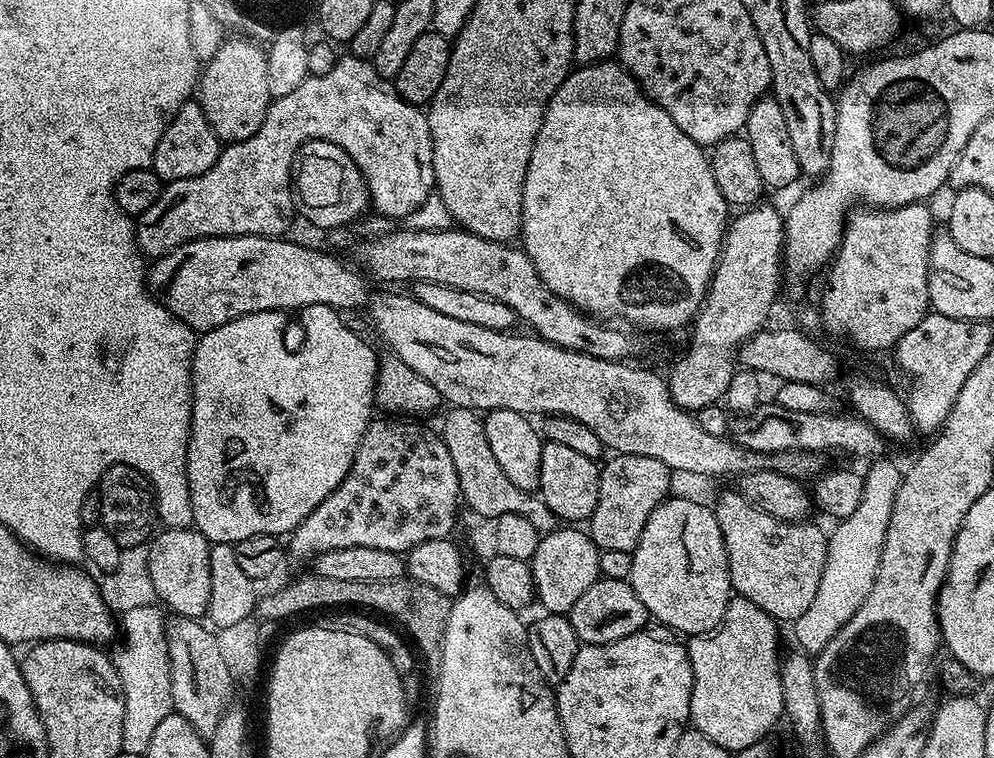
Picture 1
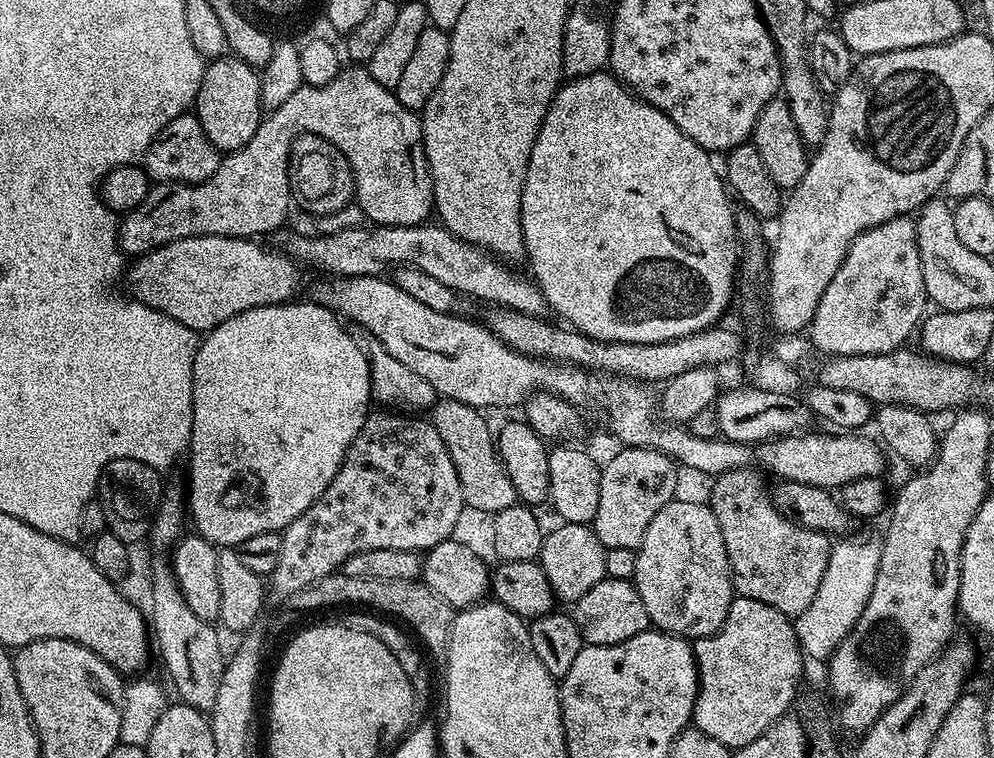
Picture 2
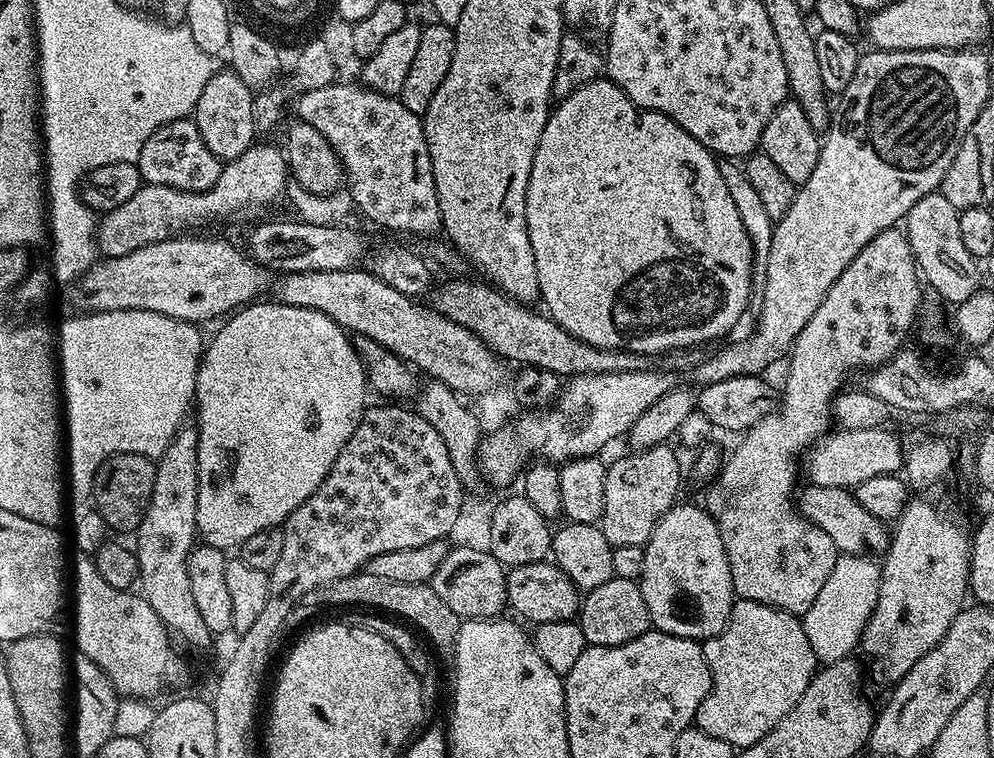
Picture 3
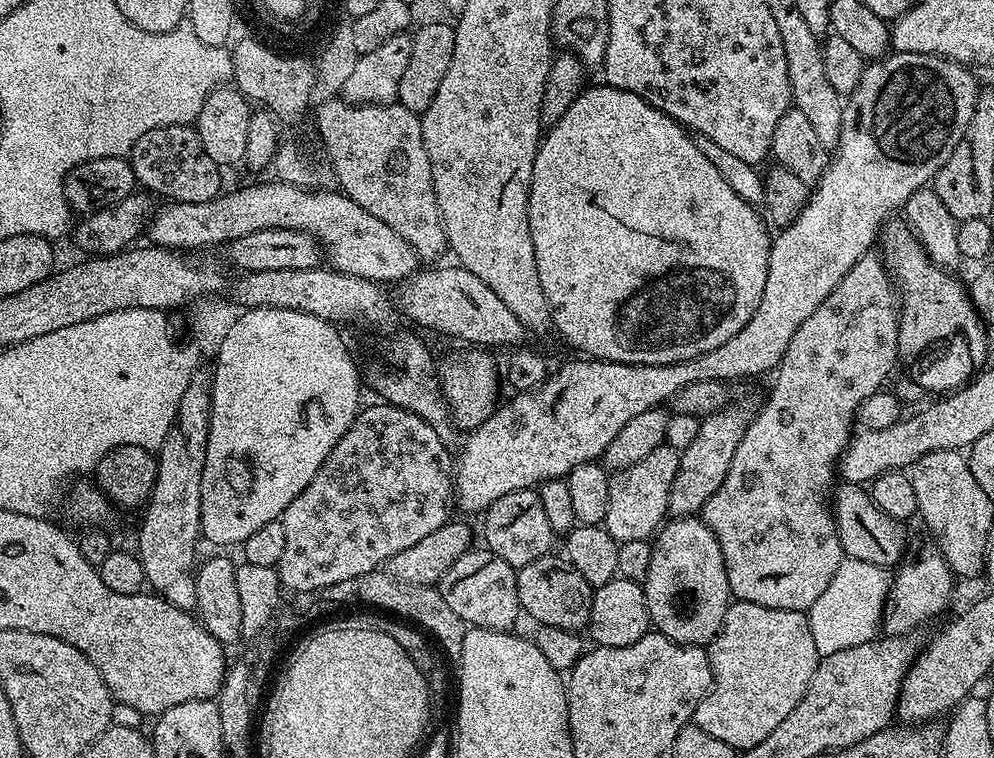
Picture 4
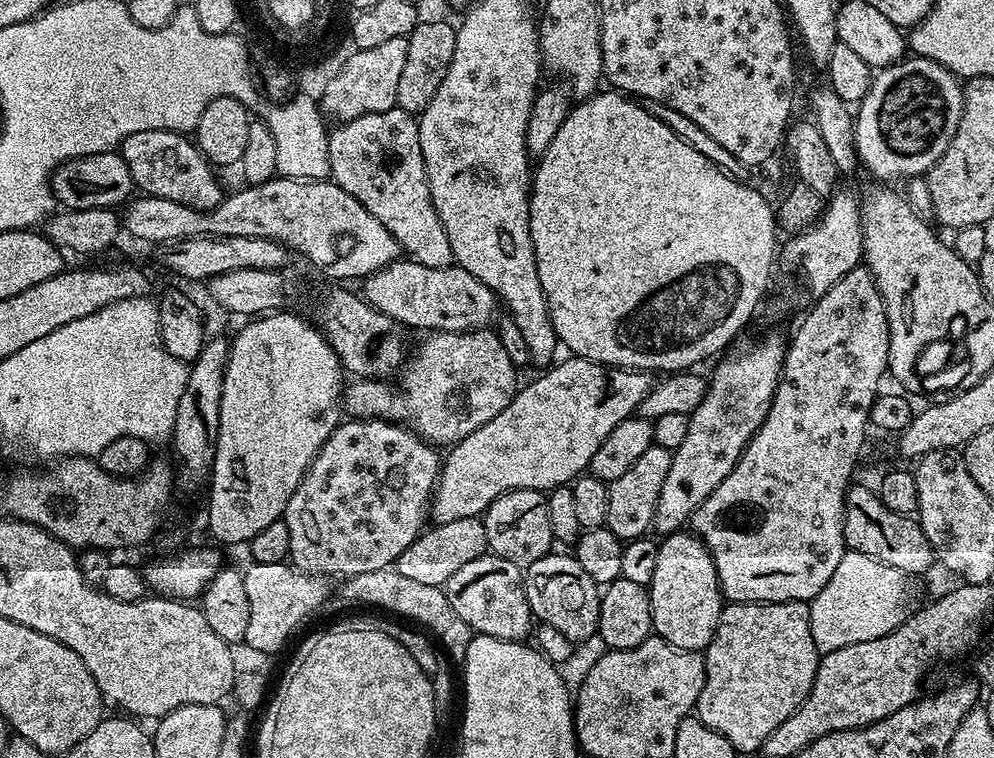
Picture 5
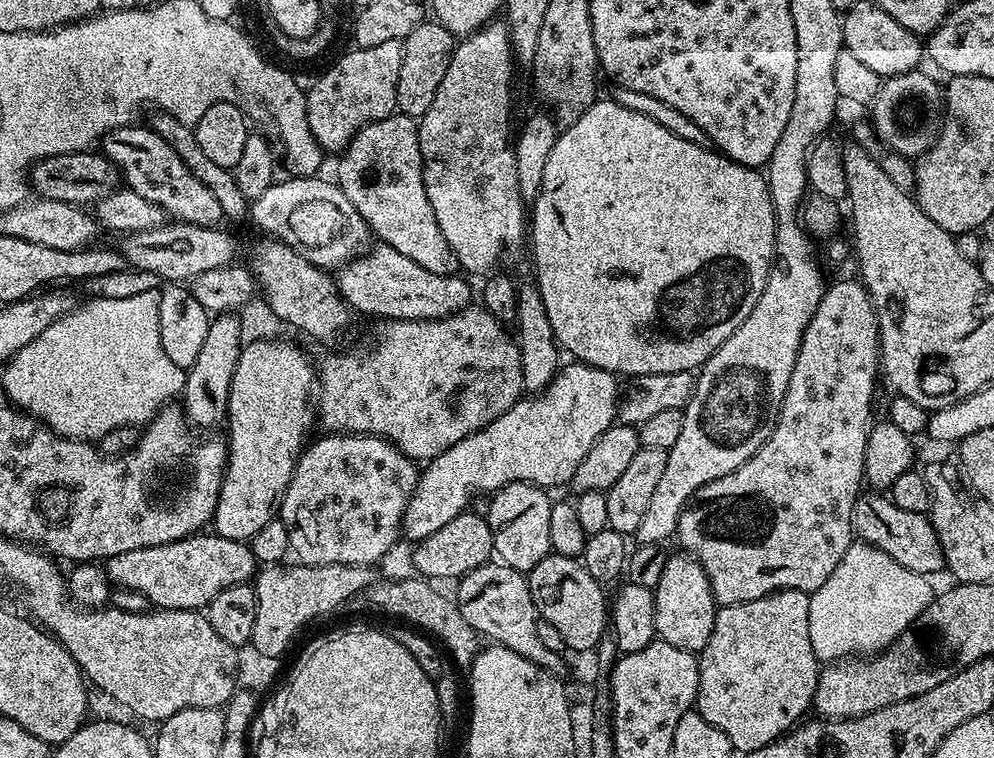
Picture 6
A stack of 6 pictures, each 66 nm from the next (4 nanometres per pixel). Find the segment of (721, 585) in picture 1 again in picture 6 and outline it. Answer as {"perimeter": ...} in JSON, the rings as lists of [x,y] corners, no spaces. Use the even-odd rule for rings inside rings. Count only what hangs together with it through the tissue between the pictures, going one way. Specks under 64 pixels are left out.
{"perimeter":[[[669,555],[666,570],[662,570],[662,578],[658,578],[658,586],[654,589],[656,634],[659,639],[670,642],[670,646],[699,654],[706,642],[710,642],[718,605],[710,578],[706,578],[706,570],[702,570],[700,563],[692,556],[679,555]]]}

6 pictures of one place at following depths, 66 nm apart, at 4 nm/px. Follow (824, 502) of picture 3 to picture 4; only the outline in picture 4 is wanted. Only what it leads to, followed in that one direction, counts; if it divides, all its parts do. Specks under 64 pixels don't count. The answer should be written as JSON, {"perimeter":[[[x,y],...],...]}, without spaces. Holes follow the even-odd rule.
{"perimeter":[[[837,483],[830,496],[830,507],[832,517],[836,519],[838,538],[842,542],[842,550],[847,559],[870,562],[885,570],[901,563],[905,555],[904,547],[908,544],[908,532],[904,529],[907,527],[901,521],[890,518],[890,514],[882,514],[867,487]]]}

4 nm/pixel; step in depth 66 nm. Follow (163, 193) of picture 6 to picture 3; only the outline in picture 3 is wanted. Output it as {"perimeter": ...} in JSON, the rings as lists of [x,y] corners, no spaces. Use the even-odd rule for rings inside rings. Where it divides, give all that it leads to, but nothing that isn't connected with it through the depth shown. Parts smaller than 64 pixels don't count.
{"perimeter":[[[195,119],[175,120],[162,126],[150,138],[146,138],[146,146],[142,146],[142,154],[138,161],[140,179],[146,184],[170,186],[183,192],[205,192],[218,182],[222,162],[202,142],[202,134],[198,134]]]}

